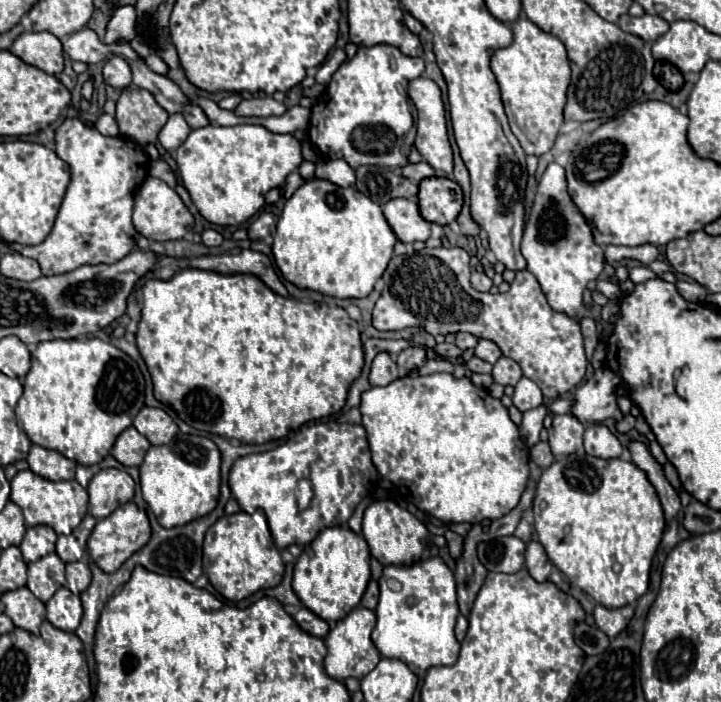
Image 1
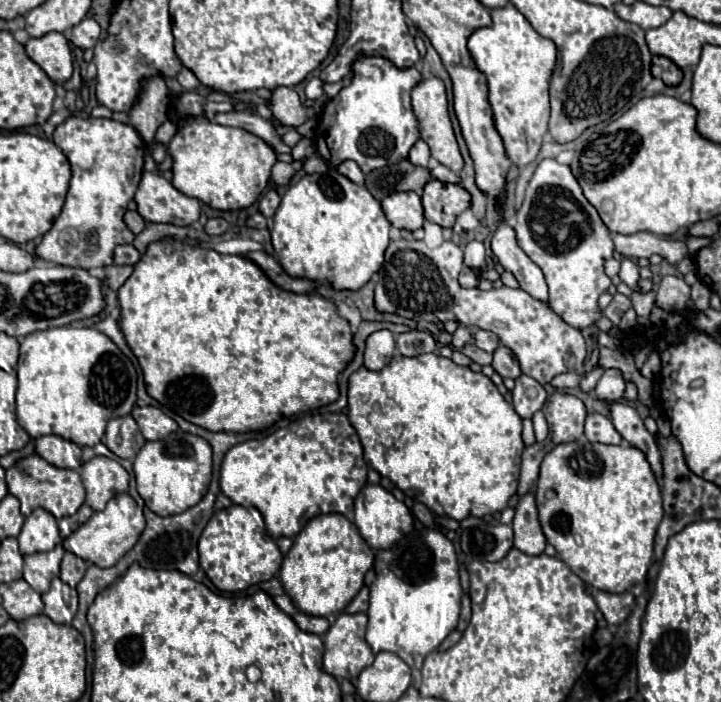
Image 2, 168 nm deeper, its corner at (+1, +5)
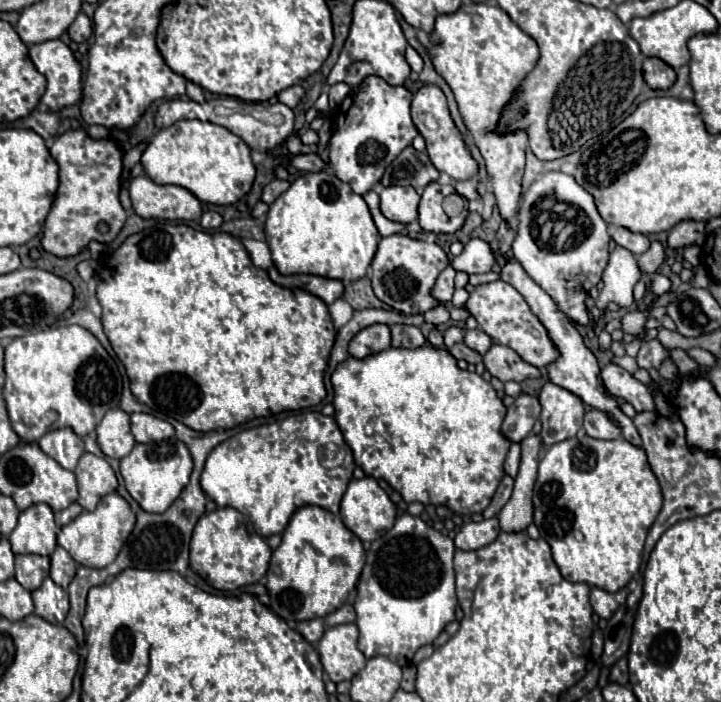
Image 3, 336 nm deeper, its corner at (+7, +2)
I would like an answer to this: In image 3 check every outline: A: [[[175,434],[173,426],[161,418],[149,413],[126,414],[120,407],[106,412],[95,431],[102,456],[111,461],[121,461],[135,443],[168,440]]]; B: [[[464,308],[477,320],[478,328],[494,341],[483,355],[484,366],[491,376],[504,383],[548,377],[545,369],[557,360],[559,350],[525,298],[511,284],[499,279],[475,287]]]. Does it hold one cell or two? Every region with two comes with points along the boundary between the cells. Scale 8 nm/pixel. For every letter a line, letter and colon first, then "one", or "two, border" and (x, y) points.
A: two, border (130, 414), (129, 428), (136, 442)
B: two, border (494, 343), (507, 345), (521, 359), (544, 370)

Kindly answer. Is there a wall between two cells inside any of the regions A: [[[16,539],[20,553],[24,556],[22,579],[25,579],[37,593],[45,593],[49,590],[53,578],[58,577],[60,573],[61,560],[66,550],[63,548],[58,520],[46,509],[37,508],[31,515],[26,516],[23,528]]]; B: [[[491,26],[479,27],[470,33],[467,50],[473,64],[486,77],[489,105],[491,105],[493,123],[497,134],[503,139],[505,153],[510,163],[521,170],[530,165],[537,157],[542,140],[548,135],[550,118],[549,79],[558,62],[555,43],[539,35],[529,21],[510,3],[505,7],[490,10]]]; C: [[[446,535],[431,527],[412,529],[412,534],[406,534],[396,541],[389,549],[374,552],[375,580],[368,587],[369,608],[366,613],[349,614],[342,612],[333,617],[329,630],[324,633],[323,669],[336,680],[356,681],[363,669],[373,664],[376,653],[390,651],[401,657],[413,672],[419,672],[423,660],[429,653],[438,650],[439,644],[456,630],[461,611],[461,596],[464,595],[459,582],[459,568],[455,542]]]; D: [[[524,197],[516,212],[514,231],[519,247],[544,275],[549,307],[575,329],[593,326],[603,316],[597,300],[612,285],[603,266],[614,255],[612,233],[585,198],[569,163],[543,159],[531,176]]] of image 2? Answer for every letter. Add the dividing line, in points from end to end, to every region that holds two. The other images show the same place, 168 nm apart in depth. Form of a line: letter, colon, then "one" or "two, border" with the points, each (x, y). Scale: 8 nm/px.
A: two, border (61, 544), (59, 543), (49, 550), (23, 555)
B: one
C: two, border (366, 613), (367, 621), (364, 640), (375, 654)
D: one

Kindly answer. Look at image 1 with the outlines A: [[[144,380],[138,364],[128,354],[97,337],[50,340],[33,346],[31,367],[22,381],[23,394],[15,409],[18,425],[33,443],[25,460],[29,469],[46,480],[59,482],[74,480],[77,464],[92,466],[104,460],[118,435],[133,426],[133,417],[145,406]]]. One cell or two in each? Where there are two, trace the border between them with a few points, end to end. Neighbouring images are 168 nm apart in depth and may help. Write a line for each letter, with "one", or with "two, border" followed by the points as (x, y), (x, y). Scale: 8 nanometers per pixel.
A: two, border (33, 444), (36, 443), (47, 449), (53, 449), (76, 464)

